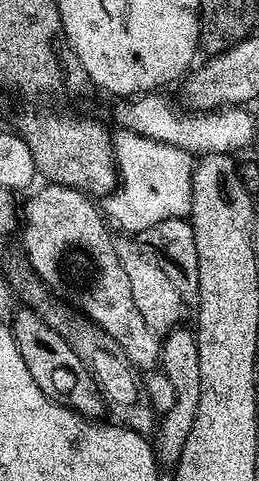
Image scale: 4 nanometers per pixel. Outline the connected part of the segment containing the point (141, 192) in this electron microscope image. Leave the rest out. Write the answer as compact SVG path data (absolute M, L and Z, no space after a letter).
M130 130L122 131L113 136L118 187L102 197L102 211L109 216L111 212L110 219L115 219L127 234L138 234L162 220L190 217L192 153Z

